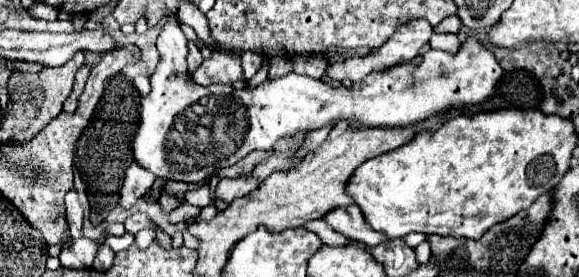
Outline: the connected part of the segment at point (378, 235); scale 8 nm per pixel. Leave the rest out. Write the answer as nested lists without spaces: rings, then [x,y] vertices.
[[[355,204],[347,208],[335,208],[323,220],[337,232],[343,232],[345,236],[363,242],[367,246],[375,246],[381,244],[383,240],[389,240],[387,236],[383,236],[383,232],[375,232],[373,228],[367,228],[363,220],[363,212],[359,212],[359,206]]]

